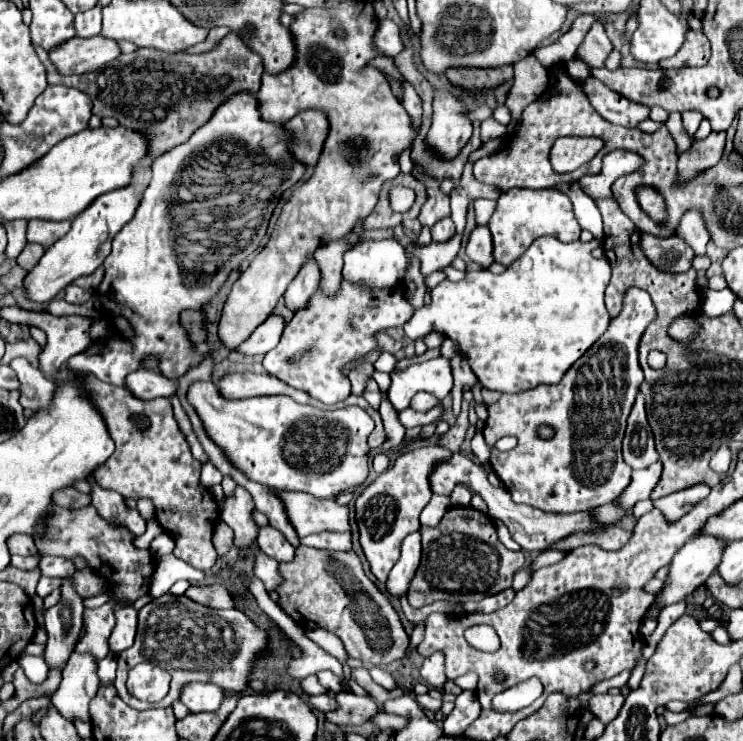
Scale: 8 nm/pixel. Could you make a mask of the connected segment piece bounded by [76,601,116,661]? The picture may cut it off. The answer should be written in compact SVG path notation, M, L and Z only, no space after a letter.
M110 601L98 609L86 609L84 611L84 625L86 625L86 635L82 641L76 645L76 651L80 653L92 653L96 661L104 659L108 655L108 637L114 629L114 607L116 601Z

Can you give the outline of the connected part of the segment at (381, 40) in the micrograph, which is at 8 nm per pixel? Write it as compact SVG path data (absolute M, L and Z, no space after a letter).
M390 19L379 21L378 30L374 36L374 46L380 53L394 57L404 49L402 43L402 31Z

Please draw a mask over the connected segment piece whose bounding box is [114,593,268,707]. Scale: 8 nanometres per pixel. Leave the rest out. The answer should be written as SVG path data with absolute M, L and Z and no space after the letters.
M168 593L140 609L134 645L116 655L118 673L114 687L125 703L133 703L133 697L125 688L128 671L138 663L150 661L172 675L170 693L162 701L162 707L170 707L174 701L178 701L182 687L194 681L216 683L224 687L228 693L242 695L248 689L254 661L260 657L266 645L268 633L260 629L244 611L218 611L194 603L188 597L174 597Z

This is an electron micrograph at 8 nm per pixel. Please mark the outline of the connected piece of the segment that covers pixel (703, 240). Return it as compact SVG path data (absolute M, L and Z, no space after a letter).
M686 211L680 219L680 225L674 231L676 237L684 239L696 255L704 255L706 253L706 243L710 241L704 217L700 215L700 211Z

